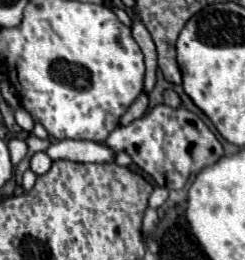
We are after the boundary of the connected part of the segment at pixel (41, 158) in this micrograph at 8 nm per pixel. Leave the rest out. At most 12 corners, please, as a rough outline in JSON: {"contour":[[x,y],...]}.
{"contour":[[45,151],[31,157],[31,171],[43,175],[53,161]]}

